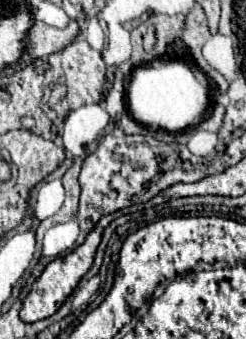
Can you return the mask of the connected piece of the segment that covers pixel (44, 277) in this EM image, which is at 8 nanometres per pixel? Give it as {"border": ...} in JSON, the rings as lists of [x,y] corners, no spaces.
{"border":[[[95,225],[93,231],[91,231],[91,233],[87,235],[87,239],[83,241],[83,245],[79,245],[75,251],[67,253],[67,255],[61,259],[63,265],[55,265],[55,261],[51,261],[51,263],[45,267],[45,271],[41,273],[41,277],[35,279],[35,283],[33,283],[33,287],[31,287],[31,291],[29,291],[29,295],[27,295],[25,301],[23,301],[23,307],[21,307],[21,311],[19,311],[21,321],[33,323],[33,321],[51,317],[51,315],[63,305],[63,301],[73,293],[73,289],[77,287],[77,283],[81,281],[81,277],[89,271],[99,241],[101,241],[101,237],[97,237],[97,225]]]}

